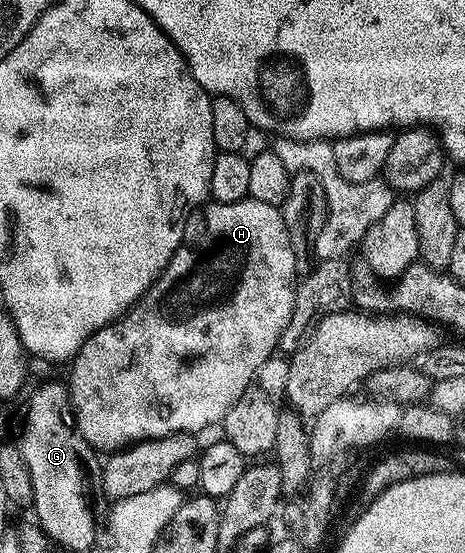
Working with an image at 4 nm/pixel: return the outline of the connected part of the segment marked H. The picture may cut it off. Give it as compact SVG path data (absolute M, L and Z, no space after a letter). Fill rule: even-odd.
M250 198L228 204L211 202L206 208L207 213L203 216L204 232L199 245L196 248L179 247L173 254L169 266L151 285L151 289L138 302L132 304L118 320L91 335L70 361L71 380L66 381L69 408L73 413L76 432L82 436L86 444L91 445L92 449L104 448L104 453L110 454L118 452L121 448L129 448L132 444L138 444L141 440L156 440L174 432L199 434L202 428L211 428L214 424L216 427L225 418L233 402L237 402L237 398L245 394L245 386L249 386L253 374L257 374L257 369L261 367L261 362L276 355L280 347L283 331L285 326L289 326L289 318L293 314L297 283L293 246L283 221L282 211L276 205L257 202Z

